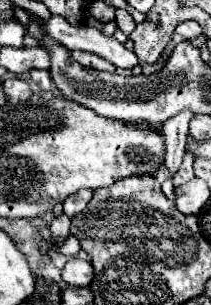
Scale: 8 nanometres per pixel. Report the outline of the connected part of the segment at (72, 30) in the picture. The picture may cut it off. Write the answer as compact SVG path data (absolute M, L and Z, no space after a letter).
M51 16L49 20L43 22L43 28L51 38L61 42L69 50L85 50L85 52L97 54L97 56L109 60L111 64L115 64L117 68L131 70L139 64L139 58L135 52L127 50L113 36L111 38L103 36L97 28L91 28L85 24L73 26L61 16Z

